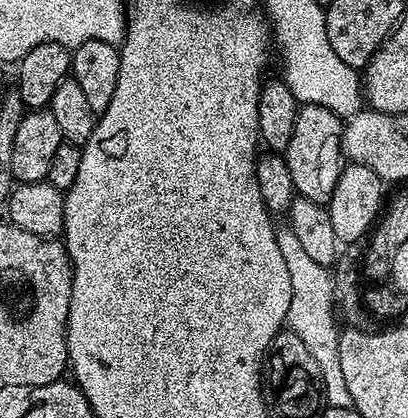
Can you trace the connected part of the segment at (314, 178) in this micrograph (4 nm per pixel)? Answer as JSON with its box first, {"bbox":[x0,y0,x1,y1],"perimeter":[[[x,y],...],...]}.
{"bbox":[282,105,346,206],"perimeter":[[[300,105],[290,146],[286,146],[282,153],[290,170],[290,178],[294,178],[297,196],[325,206],[331,202],[334,190],[338,186],[338,178],[346,164],[344,126],[345,121],[338,114],[334,114],[334,110],[326,110],[326,106]]]}

